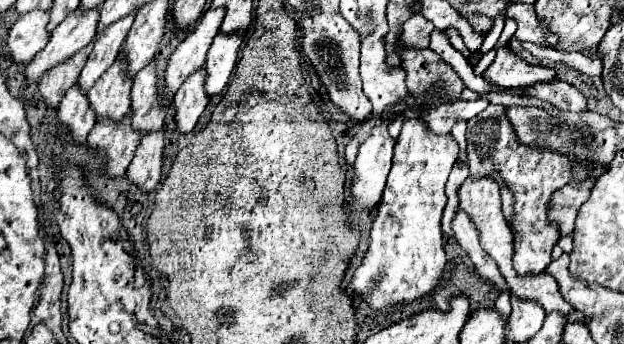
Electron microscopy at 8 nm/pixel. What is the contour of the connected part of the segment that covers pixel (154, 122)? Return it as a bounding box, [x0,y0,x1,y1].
[130,62,166,132]

